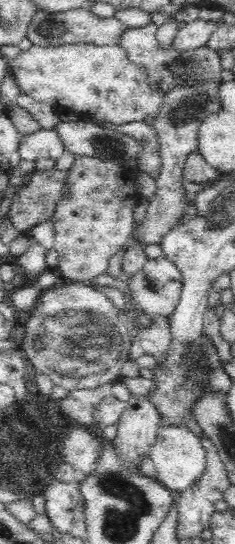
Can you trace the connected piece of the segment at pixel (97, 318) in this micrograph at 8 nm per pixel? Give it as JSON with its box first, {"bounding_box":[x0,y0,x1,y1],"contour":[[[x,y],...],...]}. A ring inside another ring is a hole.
{"bounding_box":[22,282,131,389],"contour":[[[61,282],[43,290],[25,324],[22,352],[28,363],[49,376],[53,383],[67,389],[93,389],[121,377],[121,368],[131,359],[129,331],[119,317],[119,309],[103,292],[90,283]]]}

